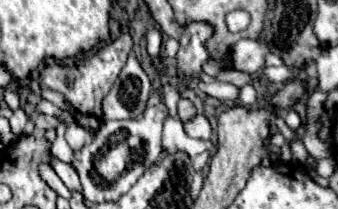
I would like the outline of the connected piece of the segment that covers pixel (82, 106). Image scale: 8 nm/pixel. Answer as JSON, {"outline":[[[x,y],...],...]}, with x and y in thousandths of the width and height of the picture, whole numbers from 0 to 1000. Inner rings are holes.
{"outline":[[[355,129],[355,158],[337,196],[320,196],[308,225],[290,225],[278,254],[266,254],[254,282],[231,301],[160,301],[130,311],[112,359],[112,407],[124,426],[172,435],[195,464],[195,493],[207,502],[207,541],[225,569],[225,589],[272,636],[284,636],[302,598],[302,474],[320,455],[325,416],[349,378],[361,321],[373,311],[373,273],[391,244],[391,167],[379,129]],[[195,378],[219,378],[219,416],[195,407]]]}

